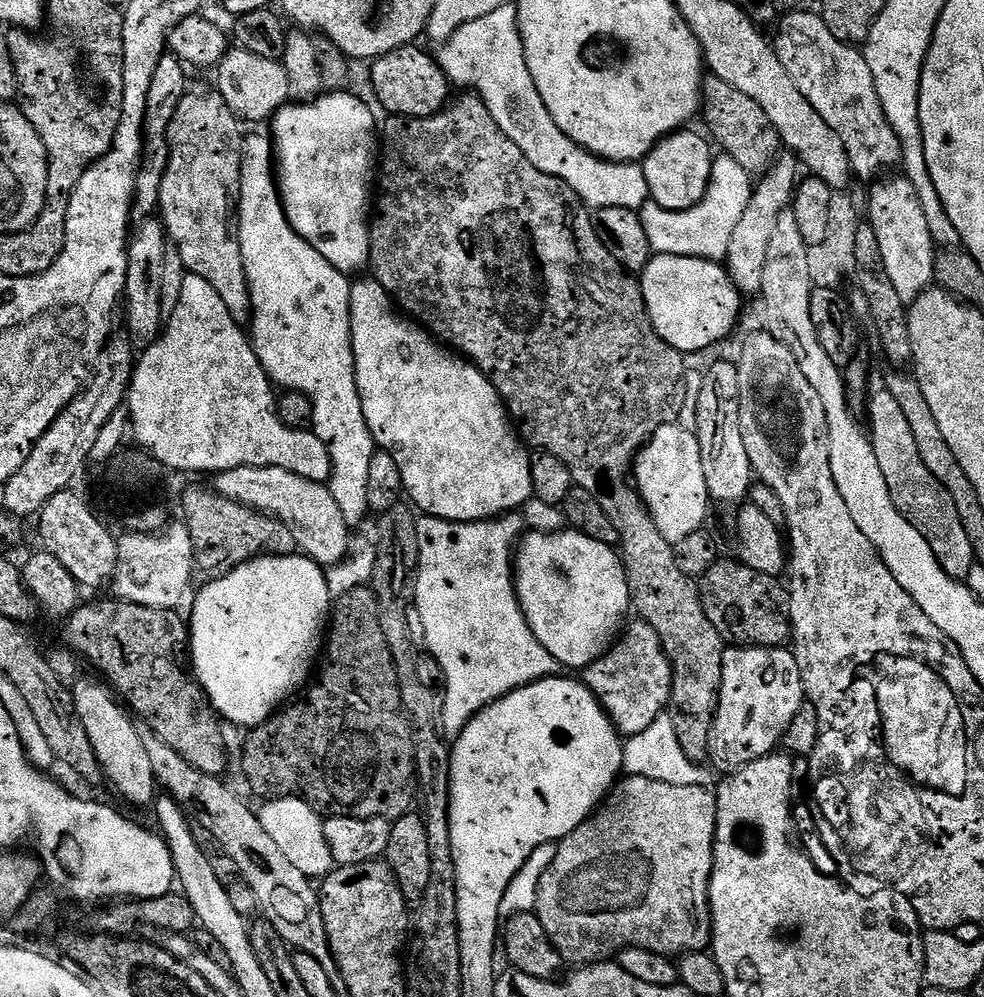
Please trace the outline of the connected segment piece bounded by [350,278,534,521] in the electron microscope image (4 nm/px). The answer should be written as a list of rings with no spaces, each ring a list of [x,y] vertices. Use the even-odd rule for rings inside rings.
[[[375,278],[367,279],[355,281],[350,290],[352,353],[356,363],[356,385],[358,386],[358,394],[362,402],[362,414],[368,423],[368,429],[372,435],[375,447],[389,452],[393,456],[394,461],[397,462],[404,484],[403,491],[406,493],[407,499],[412,499],[413,502],[411,501],[411,503],[417,509],[420,507],[419,511],[421,513],[437,516],[440,520],[494,520],[509,512],[522,509],[524,504],[534,496],[532,491],[532,456],[526,447],[525,441],[518,435],[503,400],[496,393],[496,387],[476,369],[475,364],[469,362],[455,351],[449,350],[421,325],[401,315],[392,297],[389,296],[387,290]]]

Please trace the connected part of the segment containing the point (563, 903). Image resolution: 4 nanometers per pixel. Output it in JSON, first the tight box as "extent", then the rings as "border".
{"extent":[536,777,716,966],"border":[[[623,777],[605,797],[605,803],[559,841],[554,861],[539,882],[536,917],[546,926],[561,961],[569,960],[572,966],[598,964],[611,961],[627,948],[650,950],[669,958],[705,951],[712,943],[709,882],[716,822],[716,795],[711,789]]]}

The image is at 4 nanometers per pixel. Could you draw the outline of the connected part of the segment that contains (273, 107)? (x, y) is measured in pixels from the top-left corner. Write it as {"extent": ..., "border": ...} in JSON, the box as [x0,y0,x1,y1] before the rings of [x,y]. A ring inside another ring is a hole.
{"extent":[215,46,289,121],"border":[[[236,46],[225,54],[216,73],[215,87],[226,106],[230,106],[230,110],[236,113],[241,121],[271,121],[276,113],[289,103],[287,72],[281,61],[258,58],[258,54],[250,54],[245,48]]]}

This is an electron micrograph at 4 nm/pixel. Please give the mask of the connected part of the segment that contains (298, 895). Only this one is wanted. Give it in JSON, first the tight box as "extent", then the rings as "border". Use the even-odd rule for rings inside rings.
{"extent":[138,727,338,977],"border":[[[138,727],[138,738],[142,738],[142,746],[146,746],[146,754],[150,757],[150,766],[154,766],[157,785],[167,795],[171,796],[173,800],[180,803],[185,813],[197,825],[200,823],[220,843],[217,844],[219,851],[226,853],[230,858],[234,858],[234,862],[238,865],[240,873],[246,878],[250,890],[254,890],[256,903],[262,909],[262,916],[264,912],[263,919],[267,923],[272,924],[274,930],[278,930],[278,934],[283,938],[289,949],[296,952],[305,952],[310,958],[316,959],[325,968],[326,974],[335,977],[338,969],[336,960],[332,956],[332,948],[328,945],[326,922],[322,920],[322,910],[320,909],[320,898],[317,889],[309,876],[302,874],[302,870],[298,870],[298,866],[294,866],[294,862],[286,859],[286,854],[282,854],[281,848],[272,841],[270,834],[266,834],[266,830],[262,830],[262,822],[259,815],[255,811],[251,812],[223,784],[225,781],[221,777],[202,774],[197,768],[190,766],[190,762],[186,762],[186,758],[182,758],[182,754],[178,754],[178,750],[170,750],[170,746],[166,746],[166,742],[158,739],[148,727]]]}

